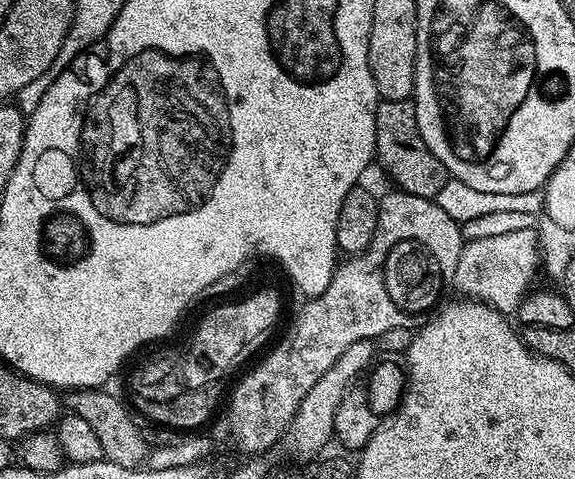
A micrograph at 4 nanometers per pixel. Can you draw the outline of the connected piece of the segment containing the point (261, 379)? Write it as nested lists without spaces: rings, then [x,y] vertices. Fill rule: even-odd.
[[[391,189],[387,196],[382,196],[379,199],[377,229],[373,233],[373,241],[359,254],[344,258],[344,263],[342,260],[336,266],[329,281],[329,289],[325,289],[325,293],[306,300],[307,304],[300,309],[299,316],[296,317],[295,324],[291,327],[291,335],[285,336],[275,348],[272,346],[258,360],[260,363],[236,385],[235,392],[231,395],[231,435],[239,442],[241,450],[251,454],[248,456],[258,456],[255,455],[258,451],[265,451],[274,443],[276,446],[282,440],[305,393],[309,393],[309,389],[317,385],[325,369],[329,369],[329,365],[333,365],[333,361],[337,361],[337,357],[341,357],[341,353],[345,353],[349,345],[366,339],[378,340],[385,332],[398,327],[411,329],[416,326],[416,316],[403,312],[389,297],[383,276],[383,266],[386,257],[389,256],[389,251],[401,241],[415,241],[423,245],[435,259],[440,276],[443,277],[454,276],[457,269],[457,257],[461,257],[461,249],[465,242],[462,226],[454,223],[449,213],[445,213],[445,209],[441,209],[434,199],[417,197],[398,189]]]

